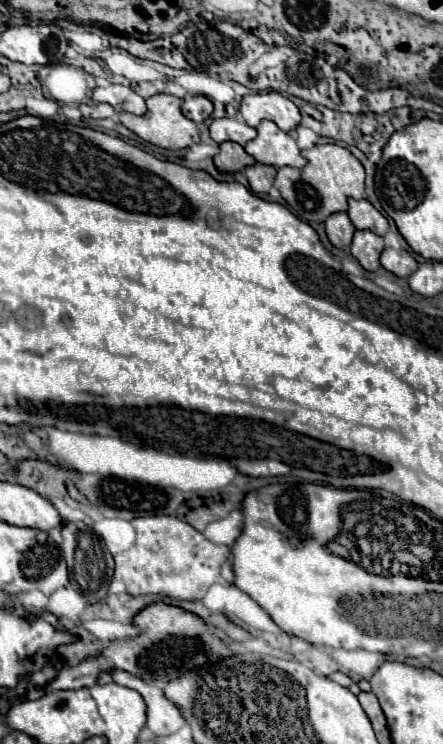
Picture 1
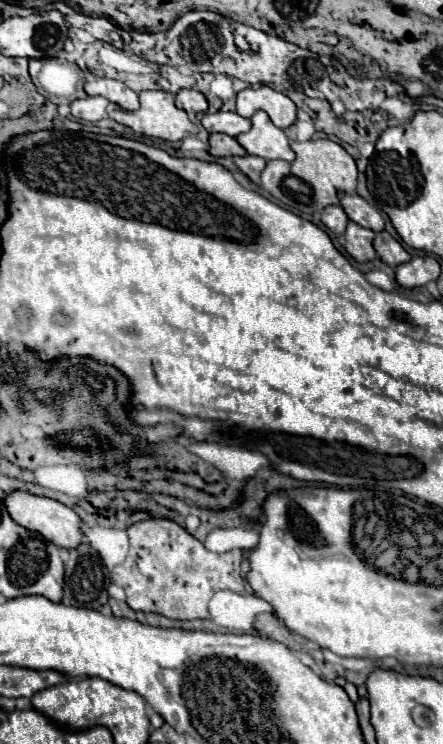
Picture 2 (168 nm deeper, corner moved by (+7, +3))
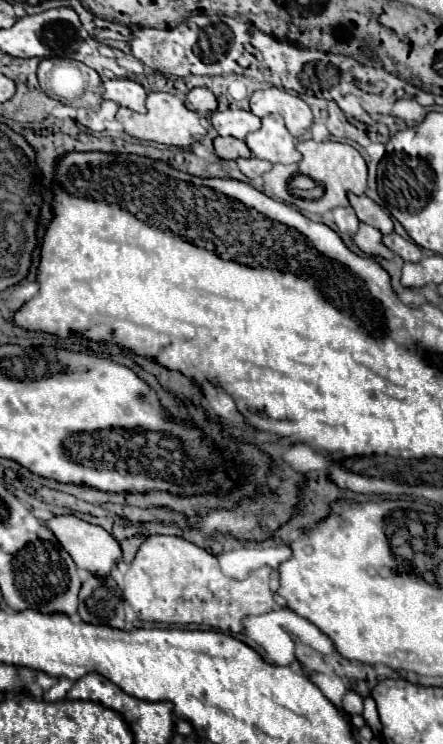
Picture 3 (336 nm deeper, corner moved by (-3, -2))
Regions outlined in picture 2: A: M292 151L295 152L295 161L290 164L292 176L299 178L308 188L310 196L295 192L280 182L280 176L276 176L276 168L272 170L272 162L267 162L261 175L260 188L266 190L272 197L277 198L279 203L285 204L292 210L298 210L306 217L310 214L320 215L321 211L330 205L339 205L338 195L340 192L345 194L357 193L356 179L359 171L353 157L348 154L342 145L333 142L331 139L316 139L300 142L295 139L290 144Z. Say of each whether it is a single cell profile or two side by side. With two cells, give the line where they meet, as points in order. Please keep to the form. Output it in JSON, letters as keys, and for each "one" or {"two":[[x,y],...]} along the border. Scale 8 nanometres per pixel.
{"A":"one"}

